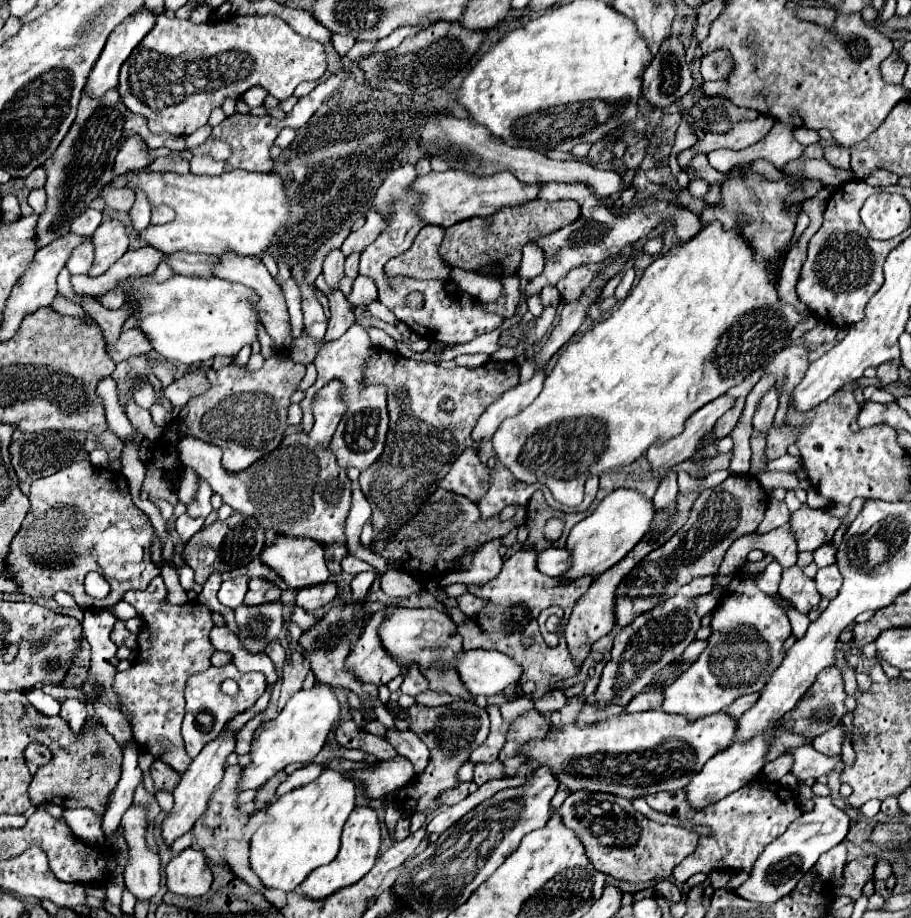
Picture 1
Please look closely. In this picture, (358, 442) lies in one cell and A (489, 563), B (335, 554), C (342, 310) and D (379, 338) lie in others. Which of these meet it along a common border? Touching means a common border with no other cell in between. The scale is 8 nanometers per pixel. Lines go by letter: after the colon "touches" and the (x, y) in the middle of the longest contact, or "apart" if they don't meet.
A: apart
B: touches (338, 424)
C: touches (342, 334)
D: touches (369, 337)

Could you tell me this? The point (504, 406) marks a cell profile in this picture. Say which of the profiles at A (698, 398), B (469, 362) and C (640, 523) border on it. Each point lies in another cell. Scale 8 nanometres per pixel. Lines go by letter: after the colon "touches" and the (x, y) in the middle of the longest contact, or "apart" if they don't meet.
A: touches (521, 409)
B: apart
C: apart

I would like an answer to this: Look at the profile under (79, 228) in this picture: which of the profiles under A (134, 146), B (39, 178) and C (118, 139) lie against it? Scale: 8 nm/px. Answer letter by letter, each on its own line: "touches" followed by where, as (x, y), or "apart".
A: apart
B: apart
C: touches (75, 218)

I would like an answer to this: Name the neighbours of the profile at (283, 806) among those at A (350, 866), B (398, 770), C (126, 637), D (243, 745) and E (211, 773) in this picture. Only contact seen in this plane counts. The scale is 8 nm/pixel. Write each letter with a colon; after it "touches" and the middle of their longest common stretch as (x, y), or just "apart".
A: touches (337, 853)
B: touches (353, 779)
C: apart
D: apart
E: apart

